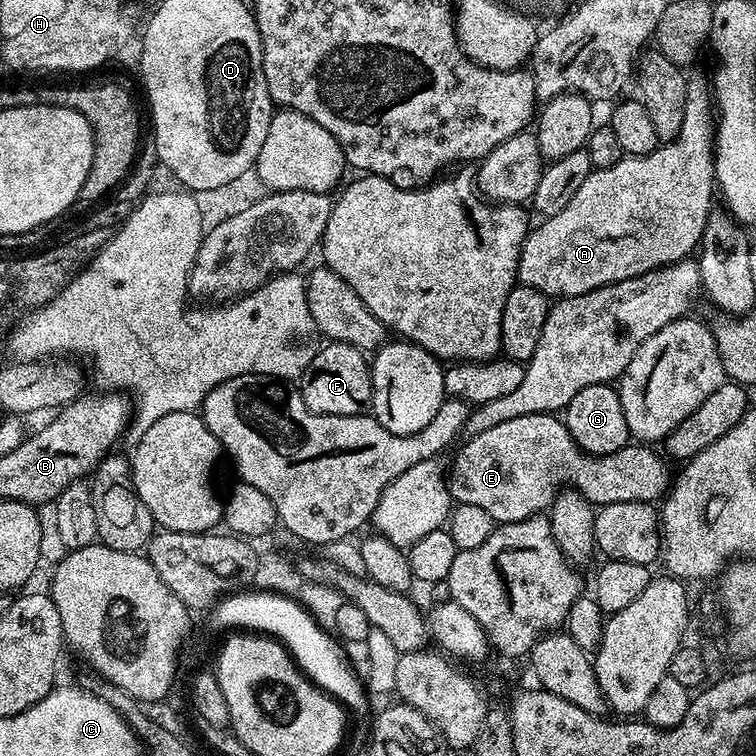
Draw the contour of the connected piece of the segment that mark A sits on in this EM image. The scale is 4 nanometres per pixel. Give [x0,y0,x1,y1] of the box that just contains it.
[516,74,714,298]

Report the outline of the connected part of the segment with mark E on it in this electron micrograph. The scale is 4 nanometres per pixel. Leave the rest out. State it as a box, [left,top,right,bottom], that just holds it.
[446,412,674,525]

